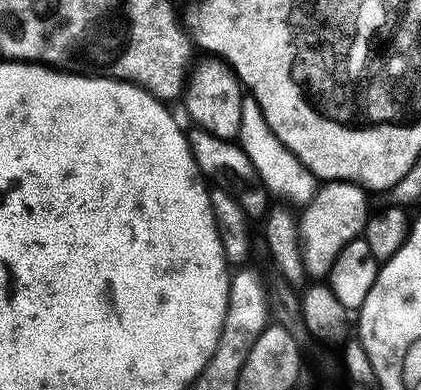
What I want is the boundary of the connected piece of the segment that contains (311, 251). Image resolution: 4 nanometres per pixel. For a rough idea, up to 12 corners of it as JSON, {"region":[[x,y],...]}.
{"region":[[318,186],[304,204],[301,260],[324,280],[335,257],[364,232],[366,188]]}

